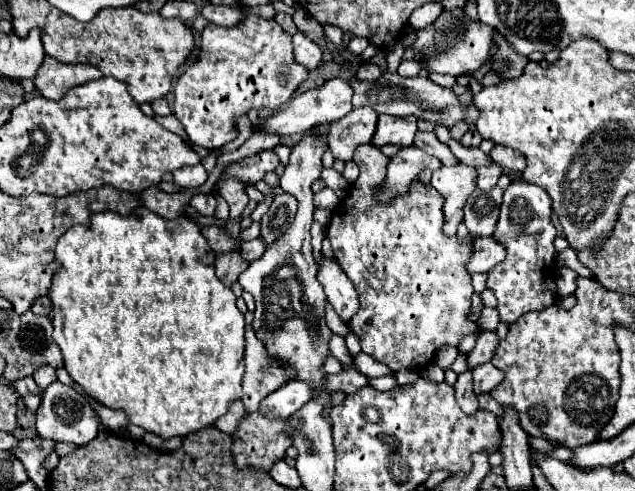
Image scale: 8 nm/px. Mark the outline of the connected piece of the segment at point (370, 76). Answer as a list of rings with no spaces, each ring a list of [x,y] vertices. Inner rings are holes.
[[[367,63],[367,65],[357,69],[359,81],[375,81],[375,79],[379,79],[379,75],[381,75],[381,69],[375,63]]]

